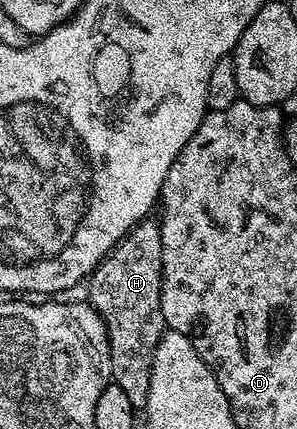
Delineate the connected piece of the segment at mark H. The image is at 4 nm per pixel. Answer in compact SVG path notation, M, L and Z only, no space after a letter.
M156 219L140 220L132 230L117 243L117 247L93 269L88 277L88 303L101 315L105 329L109 335L111 350L112 383L127 394L131 406L135 410L144 409L149 393L149 383L153 373L153 355L163 333L167 331L163 310L161 309L161 259L163 258L163 242L161 241L161 225Z

